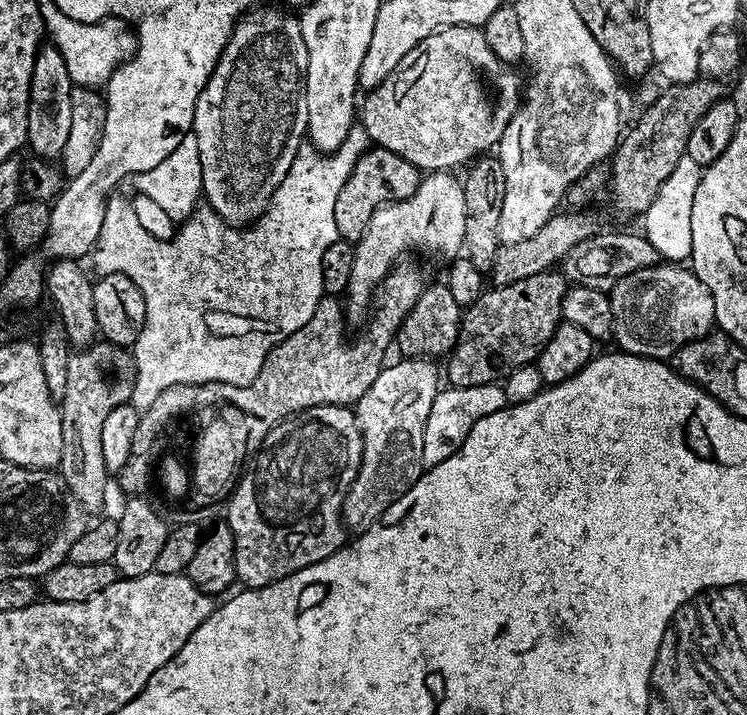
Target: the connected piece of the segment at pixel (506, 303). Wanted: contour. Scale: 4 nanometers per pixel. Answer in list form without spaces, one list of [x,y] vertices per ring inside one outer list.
[[[549,270],[533,274],[530,278],[522,278],[522,282],[514,282],[510,286],[492,286],[481,292],[473,304],[463,309],[460,333],[446,360],[446,380],[449,380],[456,390],[463,390],[466,386],[482,386],[503,381],[516,368],[531,365],[540,356],[544,344],[550,342],[556,327],[562,323],[564,296],[568,293],[569,287],[568,280],[559,271]]]

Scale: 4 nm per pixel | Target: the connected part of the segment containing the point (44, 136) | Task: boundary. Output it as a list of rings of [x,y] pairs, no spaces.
[[[51,42],[45,43],[34,58],[34,74],[30,78],[26,144],[29,149],[32,147],[33,157],[49,162],[59,161],[69,135],[70,121],[73,119],[73,103],[71,102],[73,87],[70,73],[66,70],[65,59]]]

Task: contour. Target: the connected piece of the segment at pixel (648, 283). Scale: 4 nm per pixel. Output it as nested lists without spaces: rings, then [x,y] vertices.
[[[659,262],[627,274],[612,288],[610,299],[615,347],[635,356],[648,356],[651,360],[667,361],[679,348],[686,346],[686,342],[694,342],[708,335],[716,323],[714,298],[710,290],[706,290],[706,286],[692,273],[691,267],[676,262]]]

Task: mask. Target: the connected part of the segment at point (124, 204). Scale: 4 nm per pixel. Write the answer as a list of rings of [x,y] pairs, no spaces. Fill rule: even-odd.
[[[353,126],[346,134],[346,142],[342,142],[342,146],[338,146],[338,150],[327,154],[318,152],[311,146],[301,146],[286,178],[282,178],[278,190],[274,190],[260,219],[251,226],[241,229],[227,224],[214,209],[200,206],[177,227],[172,239],[159,240],[154,234],[150,234],[150,230],[145,230],[139,224],[138,217],[134,214],[134,206],[127,195],[125,197],[116,196],[117,194],[109,195],[106,218],[102,218],[102,230],[98,234],[98,242],[91,250],[90,261],[92,260],[93,266],[97,268],[97,273],[121,272],[134,282],[134,286],[138,286],[138,290],[142,290],[142,298],[146,302],[146,318],[144,319],[144,329],[136,339],[135,347],[141,348],[144,352],[164,352],[163,387],[165,389],[190,384],[246,386],[250,382],[254,382],[254,378],[258,374],[258,370],[262,370],[262,362],[270,354],[270,350],[274,346],[278,346],[278,342],[282,342],[290,334],[294,334],[294,330],[298,330],[302,326],[306,326],[306,322],[310,322],[310,314],[314,314],[314,306],[318,306],[318,302],[326,294],[322,282],[322,254],[326,254],[326,246],[330,246],[338,239],[338,226],[334,226],[334,202],[338,199],[338,190],[342,190],[342,186],[346,186],[346,178],[350,178],[358,158],[362,153],[368,151],[369,147],[368,135],[362,126]]]

